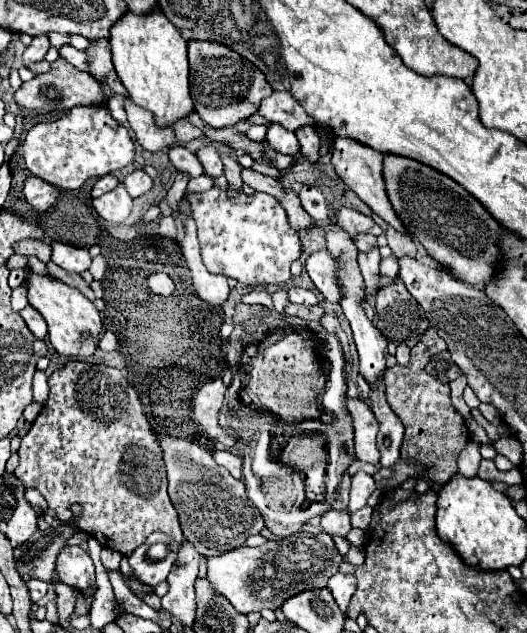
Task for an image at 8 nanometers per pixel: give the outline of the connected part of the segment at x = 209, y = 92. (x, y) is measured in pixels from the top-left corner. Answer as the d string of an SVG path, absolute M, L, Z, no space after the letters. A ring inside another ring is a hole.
M188 41L190 95L194 111L212 127L236 125L258 111L260 101L272 95L264 73L248 59L216 41Z

